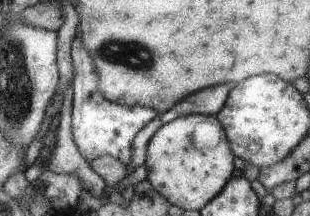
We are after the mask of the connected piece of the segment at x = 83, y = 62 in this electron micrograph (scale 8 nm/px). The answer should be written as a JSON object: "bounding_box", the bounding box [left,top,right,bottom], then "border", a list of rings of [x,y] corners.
{"bounding_box":[71,28,159,166],"border":[[[78,28],[73,41],[73,64],[75,76],[73,81],[73,99],[71,114],[73,117],[73,136],[78,144],[82,155],[88,161],[94,161],[101,155],[112,155],[118,158],[125,166],[132,161],[132,143],[136,135],[152,121],[159,117],[152,108],[136,106],[131,108],[121,106],[119,103],[110,101],[99,86],[99,73],[93,55],[85,46],[81,29]]]}

